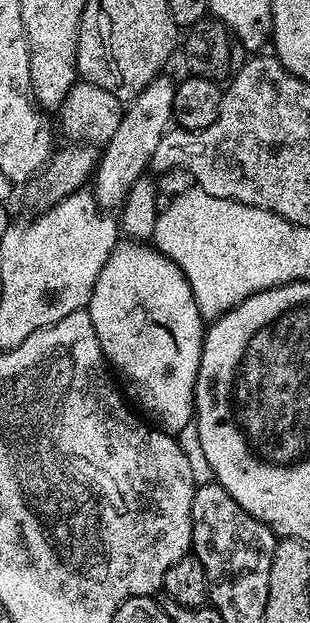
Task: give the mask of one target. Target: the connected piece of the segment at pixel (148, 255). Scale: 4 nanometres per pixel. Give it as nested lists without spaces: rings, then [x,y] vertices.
[[[140,240],[117,241],[110,260],[102,272],[98,272],[98,280],[94,280],[94,292],[86,309],[109,367],[119,377],[120,374],[124,377],[130,398],[132,394],[131,401],[143,411],[147,421],[157,430],[173,436],[180,436],[187,426],[189,429],[196,412],[196,381],[202,360],[206,320],[194,302],[194,292],[182,268],[178,268],[178,264],[157,250],[155,245]]]

